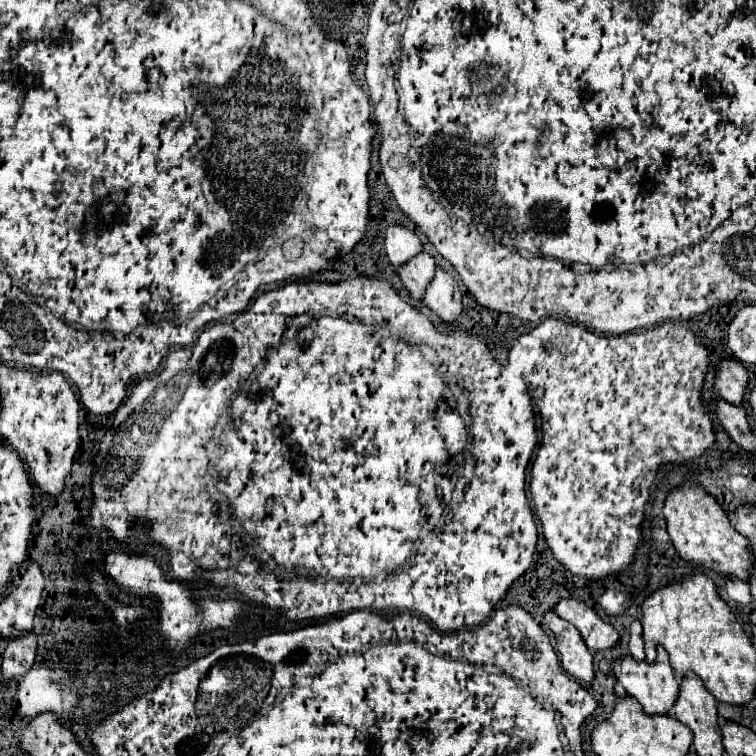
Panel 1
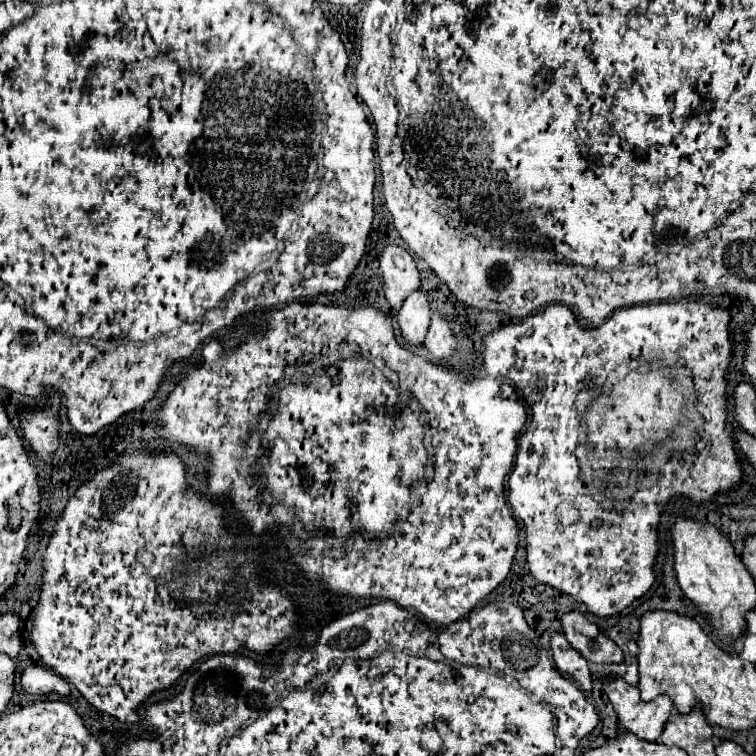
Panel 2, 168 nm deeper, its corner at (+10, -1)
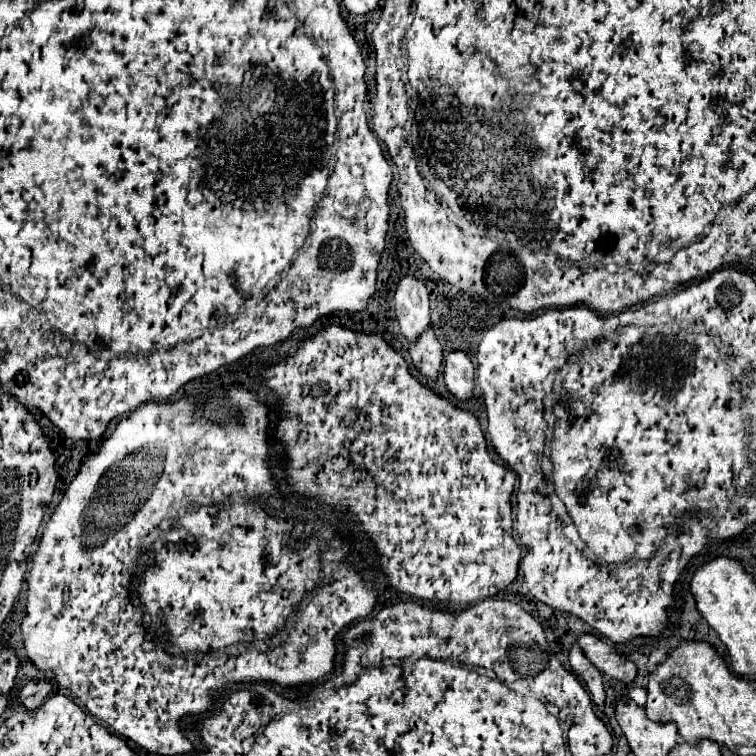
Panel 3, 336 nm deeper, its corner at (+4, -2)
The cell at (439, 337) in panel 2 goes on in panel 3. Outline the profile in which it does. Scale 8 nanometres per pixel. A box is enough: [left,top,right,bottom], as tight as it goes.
[444,352,474,400]

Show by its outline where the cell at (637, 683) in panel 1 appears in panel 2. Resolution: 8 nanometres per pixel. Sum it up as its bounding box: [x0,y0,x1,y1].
[604,679,672,741]

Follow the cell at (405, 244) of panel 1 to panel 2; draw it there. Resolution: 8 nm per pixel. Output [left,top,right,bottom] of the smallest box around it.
[380,245,420,315]

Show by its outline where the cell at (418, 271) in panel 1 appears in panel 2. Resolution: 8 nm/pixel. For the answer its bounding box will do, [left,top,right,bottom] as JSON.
[398,291,432,347]

